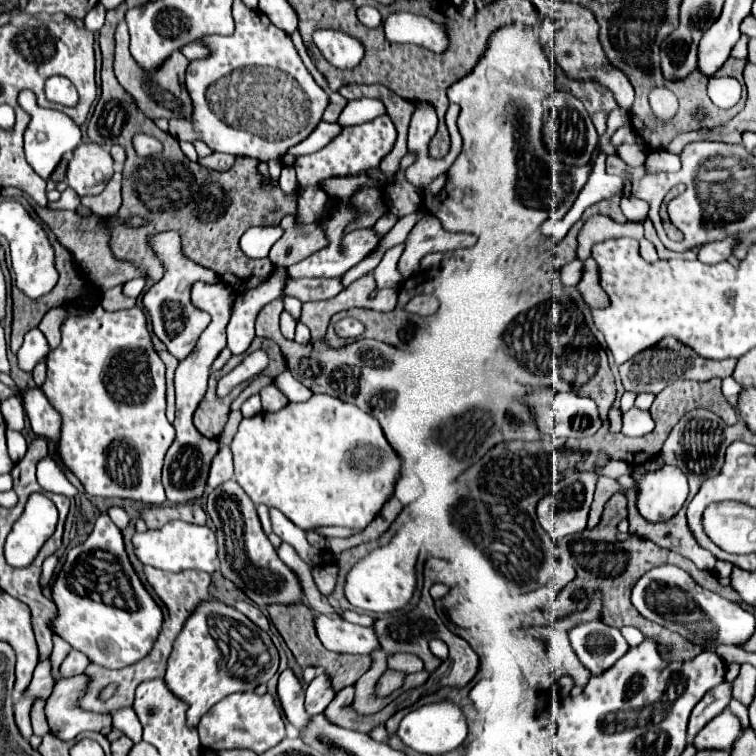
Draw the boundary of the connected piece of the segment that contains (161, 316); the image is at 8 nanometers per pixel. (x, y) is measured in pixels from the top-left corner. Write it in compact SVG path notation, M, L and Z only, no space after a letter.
M165 232L165 234L157 234L151 238L153 250L157 252L159 260L165 266L165 276L151 286L145 296L143 296L143 304L151 316L153 322L153 332L157 334L157 338L167 346L167 350L177 358L183 360L197 344L197 338L201 336L201 332L205 330L205 326L209 324L209 316L205 312L201 312L199 308L195 308L189 300L189 292L191 286L195 282L207 282L207 284L217 284L219 278L213 270L203 268L195 262L189 262L183 254L181 254L181 242L177 238L177 234L173 232Z

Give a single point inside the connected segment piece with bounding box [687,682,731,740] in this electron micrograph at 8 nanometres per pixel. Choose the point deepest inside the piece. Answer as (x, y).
(718, 699)

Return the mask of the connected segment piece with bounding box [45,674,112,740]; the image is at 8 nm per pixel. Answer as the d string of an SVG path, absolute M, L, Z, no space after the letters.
M87 674L61 678L55 684L53 694L45 704L45 718L53 736L61 740L73 740L79 732L100 732L103 728L112 726L111 714L95 714L79 706L79 700L83 698L87 686Z

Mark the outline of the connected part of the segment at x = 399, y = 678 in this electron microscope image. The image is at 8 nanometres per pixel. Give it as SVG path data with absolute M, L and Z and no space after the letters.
M385 670L385 674L379 678L377 686L375 686L375 696L379 698L385 698L389 696L391 692L395 692L397 688L403 686L403 680L405 680L405 672L397 672L397 670Z

